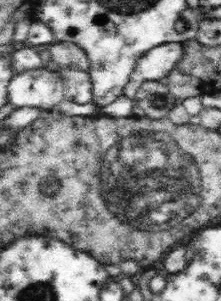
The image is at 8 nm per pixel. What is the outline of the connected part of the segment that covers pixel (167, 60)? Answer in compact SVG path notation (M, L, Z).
M171 42L150 48L139 56L135 71L131 79L124 87L123 95L128 100L134 100L137 94L137 86L144 79L159 79L160 76L166 75L169 68L176 62L180 61L186 54L186 45L181 42Z

